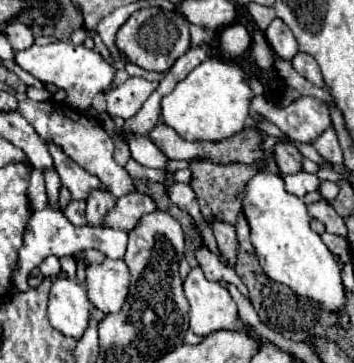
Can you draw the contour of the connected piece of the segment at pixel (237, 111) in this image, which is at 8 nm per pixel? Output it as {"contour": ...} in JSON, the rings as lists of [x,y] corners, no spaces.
{"contour":[[[208,57],[162,99],[162,121],[184,141],[220,143],[246,127],[250,117],[250,99],[252,91],[244,81],[244,69],[234,61]]]}

